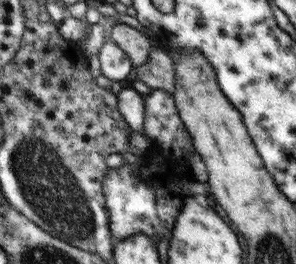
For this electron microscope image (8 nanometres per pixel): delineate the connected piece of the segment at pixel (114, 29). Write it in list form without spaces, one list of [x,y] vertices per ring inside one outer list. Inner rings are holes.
[[[114,24],[107,28],[108,39],[116,42],[129,57],[134,66],[142,65],[149,60],[151,38],[144,32],[132,28],[128,24]]]

